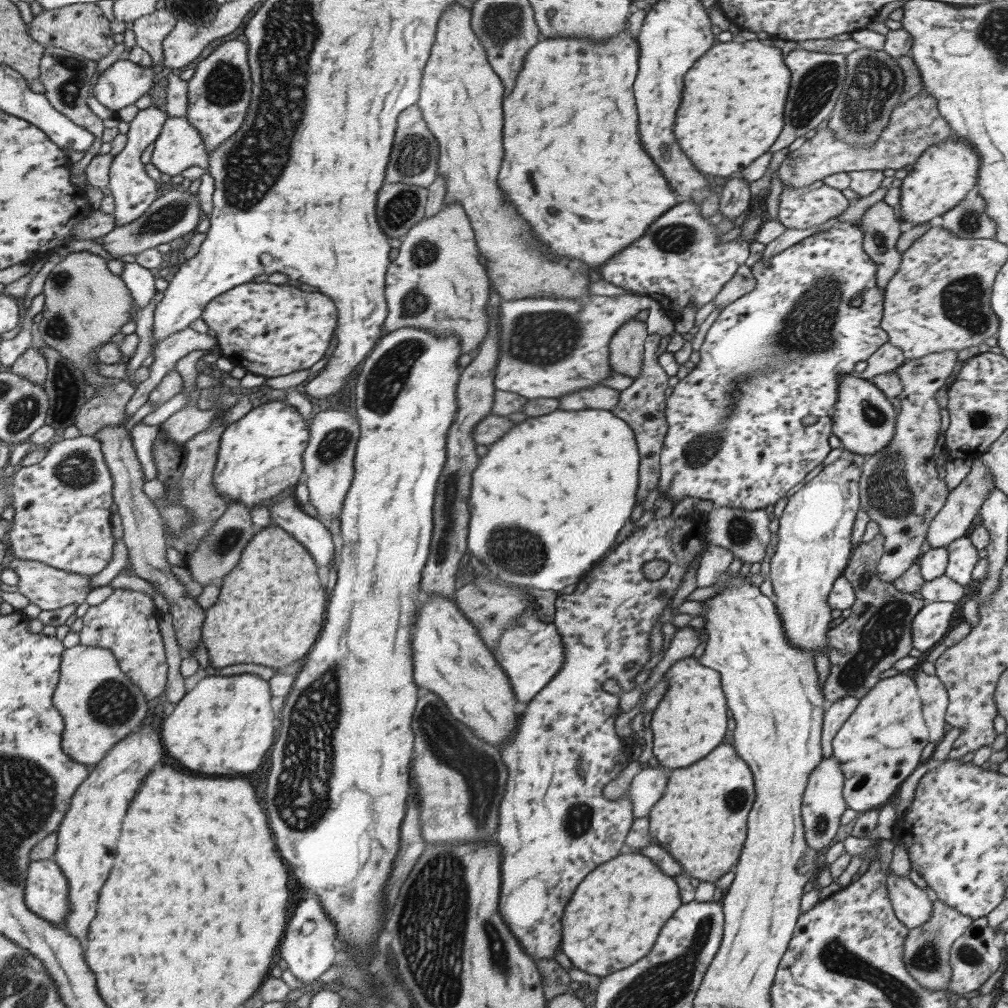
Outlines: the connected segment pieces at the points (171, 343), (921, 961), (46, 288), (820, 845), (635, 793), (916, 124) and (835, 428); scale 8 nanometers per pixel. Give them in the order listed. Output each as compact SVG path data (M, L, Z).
M192 329L184 330L181 335L170 334L163 340L153 344L151 354L153 363L148 366L148 377L139 383L131 398L127 401L126 412L134 413L137 408L147 401L148 392L165 376L165 373L174 368L175 362L193 350L209 352L216 344L216 339L206 333L195 332Z
M931 902L929 918L917 928L908 929L902 942L903 965L908 975L928 990L944 990L949 985L951 968L949 949L952 942L971 924L972 918L963 916L944 902Z
M87 250L70 252L54 266L42 286L44 305L41 311L41 320L38 323L39 338L46 346L57 351L63 358L69 359L75 368L82 372L85 384L93 385L98 391L105 385L117 384L120 380L97 375L95 365L99 362L94 356L94 350L102 344L109 343L109 338L119 332L119 327L129 320L130 308L133 300L129 296L129 289L123 284L119 276L113 276L105 266L105 260L99 255Z
M832 756L821 758L819 764L809 773L800 802L800 819L805 844L815 851L822 851L825 846L829 846L840 826L839 817L846 809L842 795L843 783L839 761Z
M663 766L644 767L632 776L628 788L634 818L647 817L650 808L659 800L665 788L665 770Z
M922 89L911 100L900 101L893 107L887 127L881 131L881 135L872 146L857 147L855 150L851 143L840 142L839 138L834 138L833 133L826 126L805 140L799 148L786 154L777 168L777 176L782 185L788 184L792 188L801 188L821 181L825 176L836 172L882 171L885 168L899 170L903 166L913 164L926 148L949 139L951 134L951 129L937 112L936 100Z
M849 373L840 376L837 386L837 398L830 416L830 429L840 440L840 447L862 456L883 450L892 439L896 417L886 396L870 380L855 378Z

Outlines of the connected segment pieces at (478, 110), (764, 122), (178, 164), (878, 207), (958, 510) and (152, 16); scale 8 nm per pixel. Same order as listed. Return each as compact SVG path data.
M453 4L441 13L437 22L437 32L429 57L425 62L420 82L420 91L416 105L420 108L422 119L429 133L436 138L438 144L438 161L436 174L444 176L445 194L444 204L451 204L457 200L457 204L463 207L468 216L470 227L474 231L478 256L485 258L484 270L488 276L490 288L494 290L503 301L512 301L525 298L568 298L578 300L584 296L590 296L588 291L589 267L581 264L577 259L555 259L549 262L546 250L529 232L529 225L511 208L505 200L502 190L497 182L497 172L501 164L501 104L504 86L500 78L489 67L484 48L477 37L473 35L471 25L471 10Z
M757 40L743 44L737 42L715 44L683 76L683 96L673 126L673 134L679 142L679 148L691 160L691 164L703 174L725 177L739 173L755 158L767 152L767 148L775 142L777 134L781 132L787 88L789 88L789 70L783 64L779 48L765 46Z
M168 116L163 123L163 127L161 127L161 133L157 135L157 139L153 142L150 162L160 174L167 174L170 177L179 174L181 170L185 170L189 166L200 166L207 172L208 158L204 146L199 133L192 125L189 125L185 117Z
M882 200L865 208L858 222L858 226L862 230L862 251L876 264L875 278L878 287L884 288L889 278L897 272L900 263L900 254L894 247L901 233L899 223L896 210L885 204Z
M972 456L971 462L967 476L963 478L963 481L956 488L948 492L943 507L929 523L926 541L929 543L929 547L933 549L946 548L950 543L953 543L953 540L965 536L965 532L971 526L973 518L979 513L983 500L987 498L987 494L991 492L991 488L995 488L993 487L993 477L991 477L988 468L982 464L978 457Z
M164 8L140 16L131 24L135 45L147 52L157 71L161 70L163 61L162 41L173 31L175 22L174 16Z

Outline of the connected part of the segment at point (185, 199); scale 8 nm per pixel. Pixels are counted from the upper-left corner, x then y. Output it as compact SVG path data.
M173 188L155 199L140 217L120 227L114 227L104 234L102 248L111 256L125 256L125 254L135 256L148 248L155 248L159 244L175 240L195 229L199 222L199 209L200 204L196 194L191 195L187 189L181 191L181 188L177 190Z

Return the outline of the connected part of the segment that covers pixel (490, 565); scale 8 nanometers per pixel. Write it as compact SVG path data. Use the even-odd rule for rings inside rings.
M581 409L576 411L561 412L561 410L555 410L555 412L549 412L549 414L545 414L545 416L527 418L527 420L519 422L519 424L515 424L513 428L509 428L509 430L507 430L507 432L501 436L501 440L493 442L493 444L487 448L487 452L483 454L483 458L478 457L479 462L473 469L473 472L471 472L472 476L468 500L469 519L466 537L466 551L470 552L470 555L474 560L477 559L480 562L480 566L484 568L488 575L493 576L495 579L499 580L500 582L505 582L506 584L539 588L541 590L553 590L553 592L557 592L559 590L563 590L563 588L565 588L565 586L569 586L569 584L577 583L594 566L595 562L602 558L603 554L605 554L605 550L607 550L607 548L612 545L611 542L615 540L617 532L619 532L619 528L621 528L621 526L627 523L630 519L630 514L633 512L633 507L635 506L635 496L638 488L638 455L639 454L631 427L626 422L623 422L623 420L620 418L613 416L612 411L603 409Z

